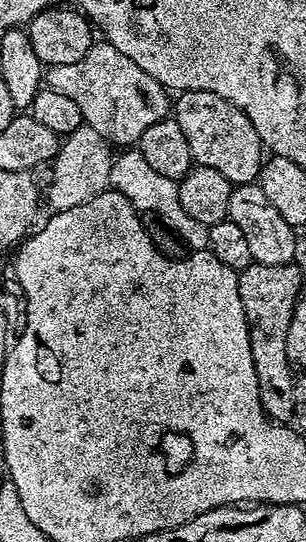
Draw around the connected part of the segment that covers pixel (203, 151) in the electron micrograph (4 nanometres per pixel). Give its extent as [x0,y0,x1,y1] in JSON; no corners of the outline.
[174,92,266,186]

